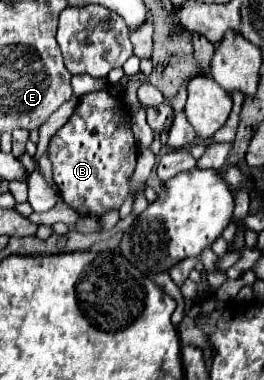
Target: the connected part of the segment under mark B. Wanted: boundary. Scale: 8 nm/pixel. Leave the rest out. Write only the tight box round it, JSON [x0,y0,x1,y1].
[47,89,141,217]

